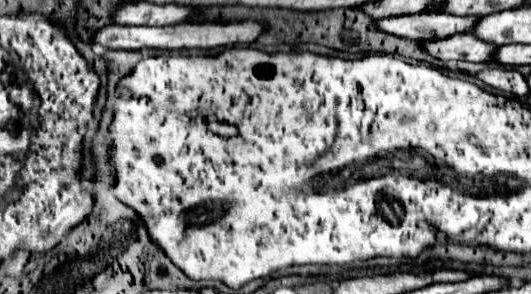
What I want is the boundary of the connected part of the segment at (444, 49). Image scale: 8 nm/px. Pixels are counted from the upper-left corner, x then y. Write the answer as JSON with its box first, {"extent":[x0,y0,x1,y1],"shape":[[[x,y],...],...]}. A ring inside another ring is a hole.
{"extent":[419,34,495,62],"shape":[[[463,34],[463,36],[447,36],[447,40],[431,40],[431,44],[419,42],[423,46],[423,52],[429,56],[443,60],[443,62],[457,62],[457,60],[467,60],[467,62],[491,62],[495,44],[483,42],[475,38],[473,34]]]}

